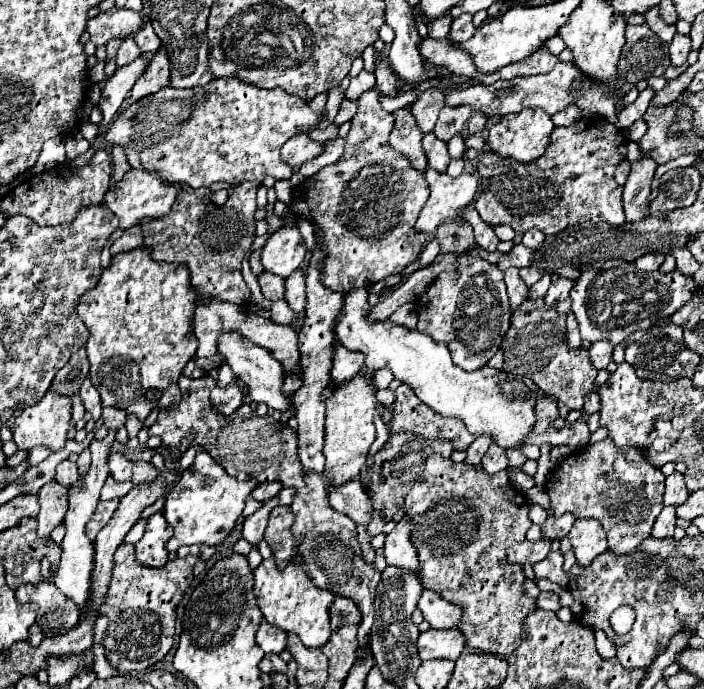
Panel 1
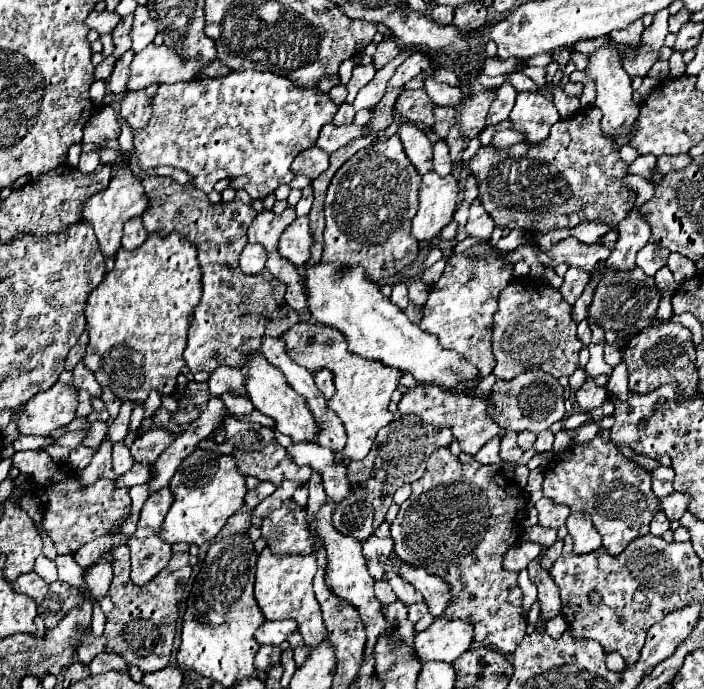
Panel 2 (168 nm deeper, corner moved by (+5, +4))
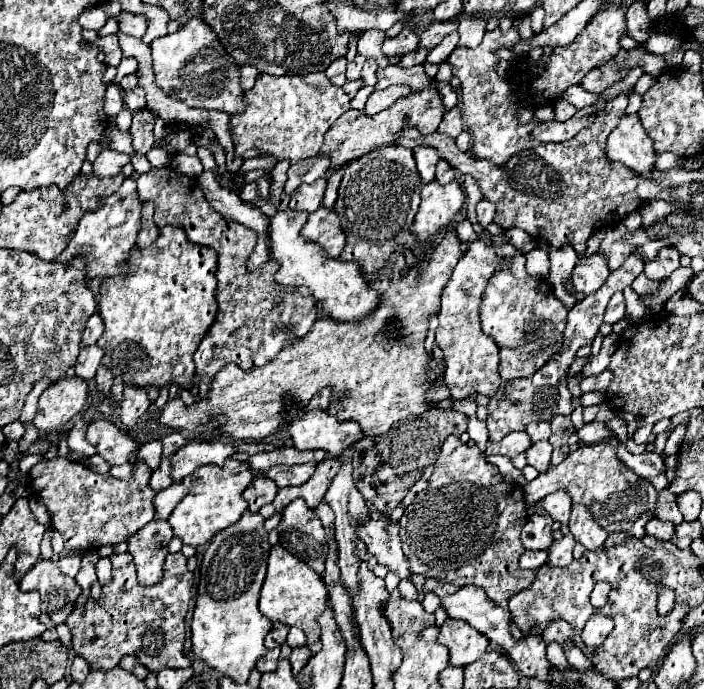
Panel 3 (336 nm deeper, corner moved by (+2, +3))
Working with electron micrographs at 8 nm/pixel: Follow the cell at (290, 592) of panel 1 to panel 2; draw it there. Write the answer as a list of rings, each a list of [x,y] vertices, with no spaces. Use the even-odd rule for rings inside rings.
[[[269,547],[259,553],[257,559],[257,573],[255,573],[255,599],[261,607],[265,619],[279,621],[279,619],[295,619],[299,623],[299,633],[305,639],[305,645],[315,649],[327,637],[327,629],[321,617],[321,609],[317,605],[313,593],[313,577],[317,573],[317,557],[315,553],[309,555],[271,555]]]

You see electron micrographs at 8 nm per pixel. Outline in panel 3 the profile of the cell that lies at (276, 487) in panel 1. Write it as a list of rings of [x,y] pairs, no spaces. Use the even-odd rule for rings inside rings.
[[[256,476],[250,486],[244,490],[244,500],[248,502],[250,512],[258,512],[264,504],[270,504],[278,492],[278,486],[266,478],[266,476]]]

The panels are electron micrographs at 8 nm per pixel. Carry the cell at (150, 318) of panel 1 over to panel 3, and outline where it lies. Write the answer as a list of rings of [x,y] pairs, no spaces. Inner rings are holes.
[[[164,226],[160,230],[160,236],[158,240],[148,246],[148,248],[132,248],[132,254],[130,254],[130,272],[128,274],[122,274],[122,276],[112,276],[112,278],[106,278],[102,280],[100,284],[100,302],[98,302],[98,310],[100,310],[100,316],[104,320],[104,334],[102,338],[98,340],[98,346],[104,350],[104,358],[102,358],[102,364],[112,370],[114,376],[122,376],[124,378],[124,384],[134,384],[134,386],[166,386],[166,384],[180,384],[184,388],[192,388],[192,378],[196,374],[196,366],[194,366],[194,352],[196,348],[200,346],[200,340],[206,336],[208,332],[208,326],[214,324],[216,320],[216,312],[218,312],[218,302],[216,302],[216,268],[218,268],[218,254],[216,250],[208,248],[208,246],[200,246],[200,244],[192,244],[188,238],[186,238],[186,232],[180,228],[180,226]]]

